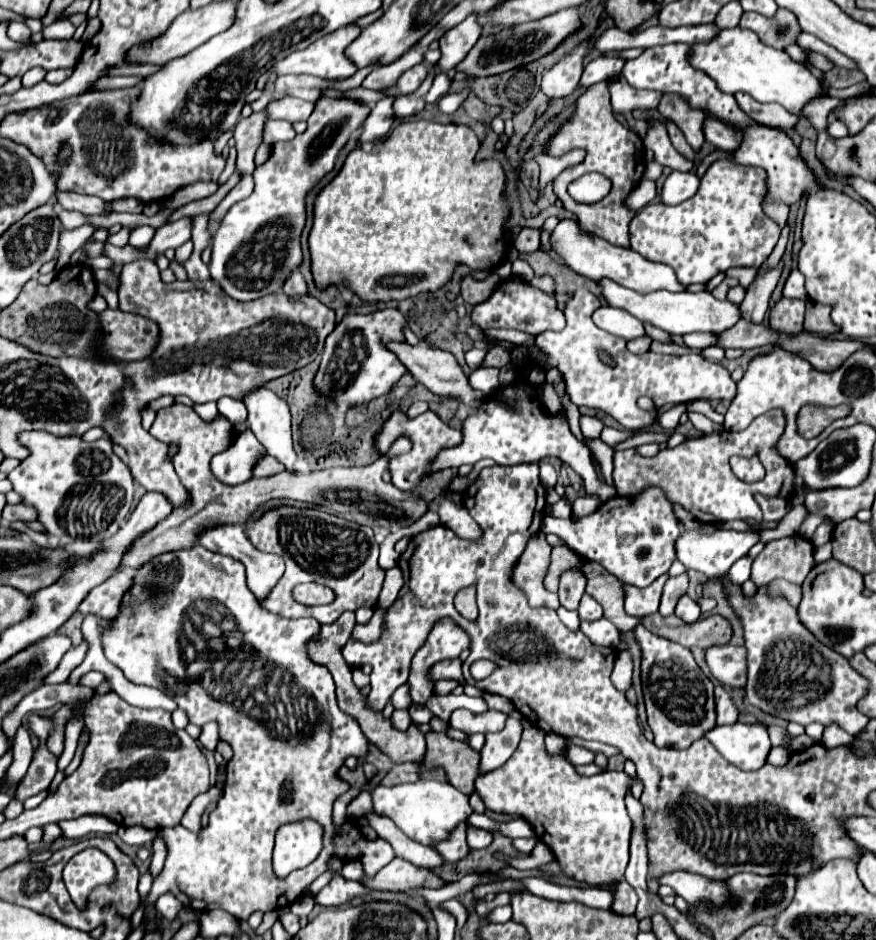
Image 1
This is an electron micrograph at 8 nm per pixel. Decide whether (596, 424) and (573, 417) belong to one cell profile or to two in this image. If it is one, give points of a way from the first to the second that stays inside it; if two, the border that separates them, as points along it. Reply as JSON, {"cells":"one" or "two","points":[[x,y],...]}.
{"cells":"two","points":[[581,414],[580,427],[584,437],[587,439]]}

